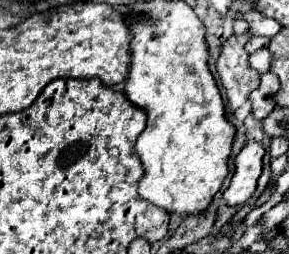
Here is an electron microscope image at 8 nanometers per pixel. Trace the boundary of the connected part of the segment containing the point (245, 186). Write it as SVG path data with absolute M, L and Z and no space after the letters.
M249 141L241 153L235 157L235 173L229 187L223 191L223 199L229 207L243 205L255 191L257 179L261 175L261 159L265 149L257 141Z

